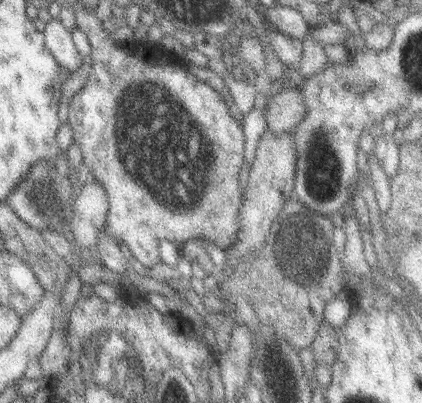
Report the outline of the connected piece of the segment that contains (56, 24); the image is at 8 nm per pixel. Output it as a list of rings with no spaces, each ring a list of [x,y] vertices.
[[[52,18],[48,21],[40,34],[45,48],[59,66],[66,68],[69,73],[76,71],[81,66],[82,56],[75,51],[70,33],[58,19]]]

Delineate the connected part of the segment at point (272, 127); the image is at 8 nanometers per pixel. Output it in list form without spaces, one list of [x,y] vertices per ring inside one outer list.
[[[291,86],[266,99],[263,116],[266,130],[272,134],[290,131],[303,116],[303,95],[298,87]]]

